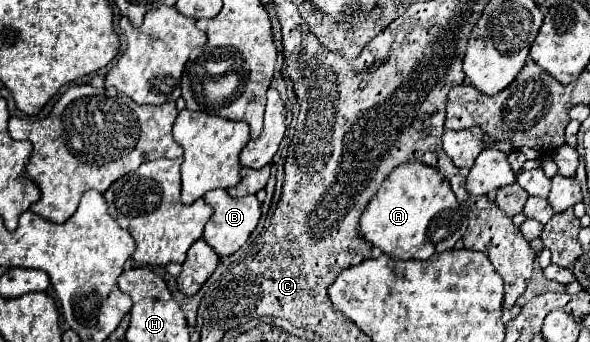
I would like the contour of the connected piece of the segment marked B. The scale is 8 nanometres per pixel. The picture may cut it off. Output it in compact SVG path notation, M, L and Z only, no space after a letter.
M215 189L203 195L203 199L207 201L207 205L213 209L211 221L207 221L205 225L205 233L203 239L215 249L217 255L227 257L231 253L235 253L251 235L251 231L255 229L255 225L259 223L261 217L261 205L257 201L255 195L245 195L245 197L231 197L225 189Z

